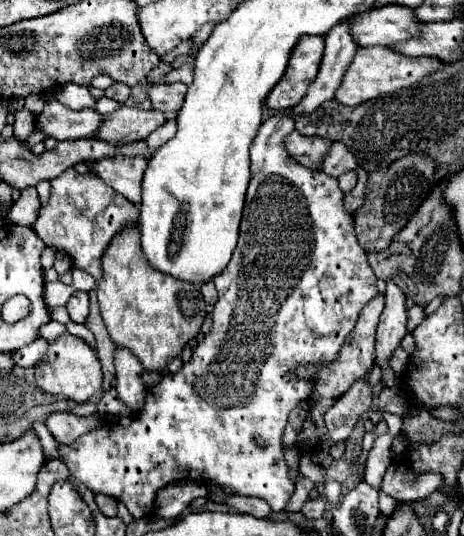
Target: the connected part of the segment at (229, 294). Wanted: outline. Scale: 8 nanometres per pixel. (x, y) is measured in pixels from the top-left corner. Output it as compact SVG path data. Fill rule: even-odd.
M344 20L336 24L324 38L320 70L300 104L294 106L290 114L270 116L262 122L250 146L252 180L246 192L238 246L228 266L212 278L218 290L218 302L212 310L212 328L196 344L192 358L184 362L176 374L166 374L148 390L140 414L128 428L112 422L86 432L72 446L58 444L72 478L78 478L90 490L112 490L112 496L124 502L134 520L154 514L154 498L160 488L190 478L212 480L230 486L242 496L262 498L274 512L282 512L294 492L280 442L288 414L298 402L310 398L312 382L294 378L292 372L302 364L332 362L344 338L352 332L360 310L378 294L378 288L366 252L358 244L354 216L342 206L344 194L338 182L292 160L284 150L284 138L294 130L296 116L310 114L326 100L334 98L336 86L340 86L340 78L356 50L350 38L350 22ZM256 436L266 440L266 448L254 442Z

